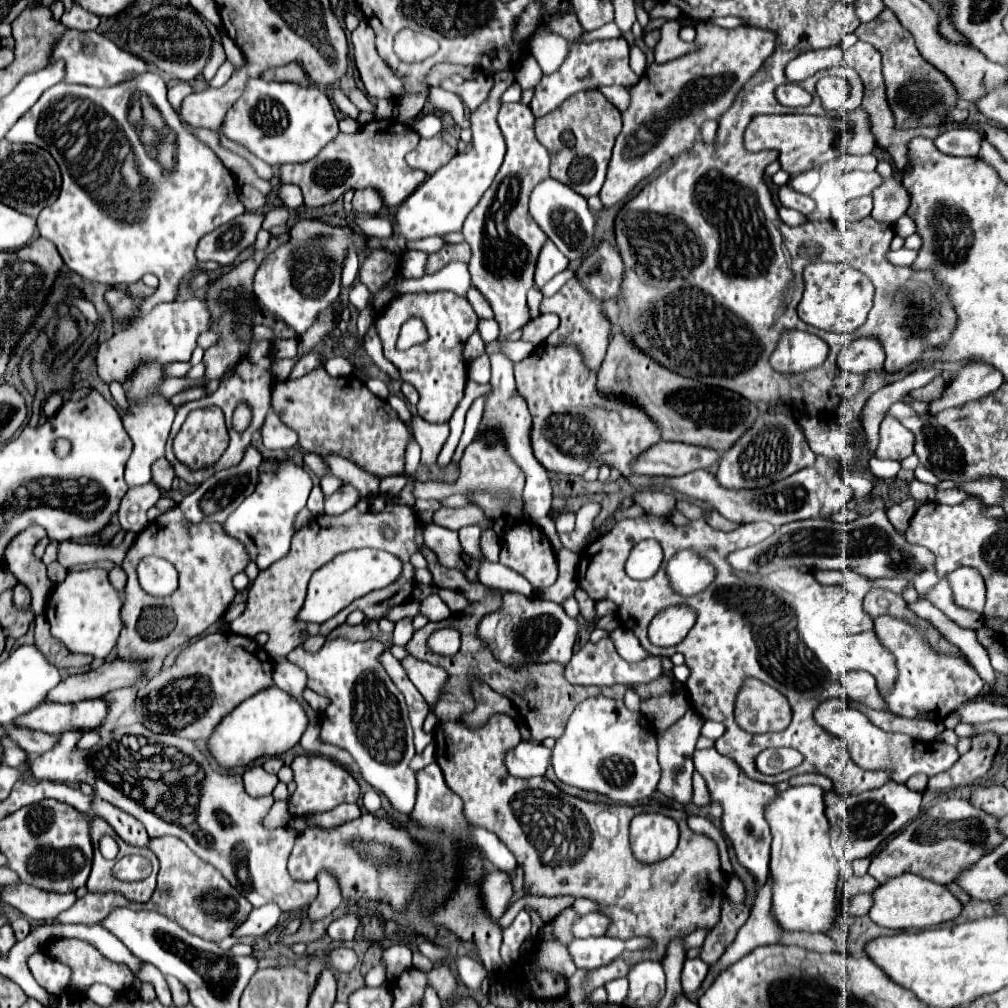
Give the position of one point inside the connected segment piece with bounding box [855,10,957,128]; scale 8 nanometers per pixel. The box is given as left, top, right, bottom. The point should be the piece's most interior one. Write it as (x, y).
(916, 92)

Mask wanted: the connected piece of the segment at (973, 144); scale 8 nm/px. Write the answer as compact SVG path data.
M953 128L937 136L935 144L943 154L949 156L977 156L983 134L975 128Z

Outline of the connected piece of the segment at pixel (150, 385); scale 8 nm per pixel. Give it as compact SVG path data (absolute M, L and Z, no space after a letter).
M147 364L145 368L139 368L131 378L131 388L127 388L131 414L123 416L123 426L133 440L133 454L125 468L125 482L129 486L143 486L151 482L151 464L163 456L165 442L167 442L165 438L175 418L175 406L171 406L165 398L155 394L155 388L163 382L161 370L163 370L161 364Z

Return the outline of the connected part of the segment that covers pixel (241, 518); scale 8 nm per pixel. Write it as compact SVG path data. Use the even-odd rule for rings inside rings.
M281 462L277 474L263 474L255 492L247 496L223 524L223 528L233 538L245 544L251 562L255 562L259 570L269 568L289 552L289 542L293 538L293 520L297 512L305 508L311 488L313 482L301 466L295 466L293 462Z

